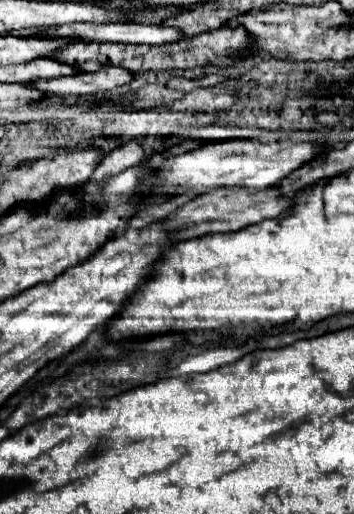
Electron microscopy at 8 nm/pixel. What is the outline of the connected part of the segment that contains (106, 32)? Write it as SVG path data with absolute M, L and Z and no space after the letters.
M79 22L51 30L49 36L85 38L95 42L133 42L133 44L165 44L183 38L181 30L157 24L91 24Z

